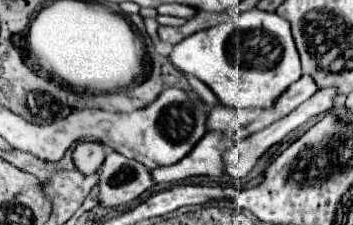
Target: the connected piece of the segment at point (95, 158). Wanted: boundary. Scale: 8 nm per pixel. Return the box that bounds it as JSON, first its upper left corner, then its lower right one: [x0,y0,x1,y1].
[74,141,106,173]

